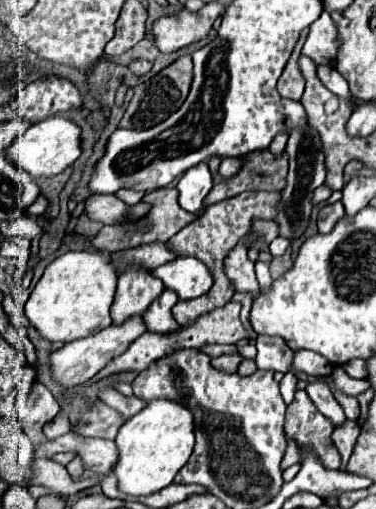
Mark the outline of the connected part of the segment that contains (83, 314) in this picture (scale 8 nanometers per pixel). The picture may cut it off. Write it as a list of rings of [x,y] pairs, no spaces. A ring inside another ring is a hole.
[[[69,251],[47,265],[25,305],[25,315],[47,341],[69,343],[81,337],[89,337],[113,323],[109,309],[113,303],[115,285],[117,271],[109,253]]]

